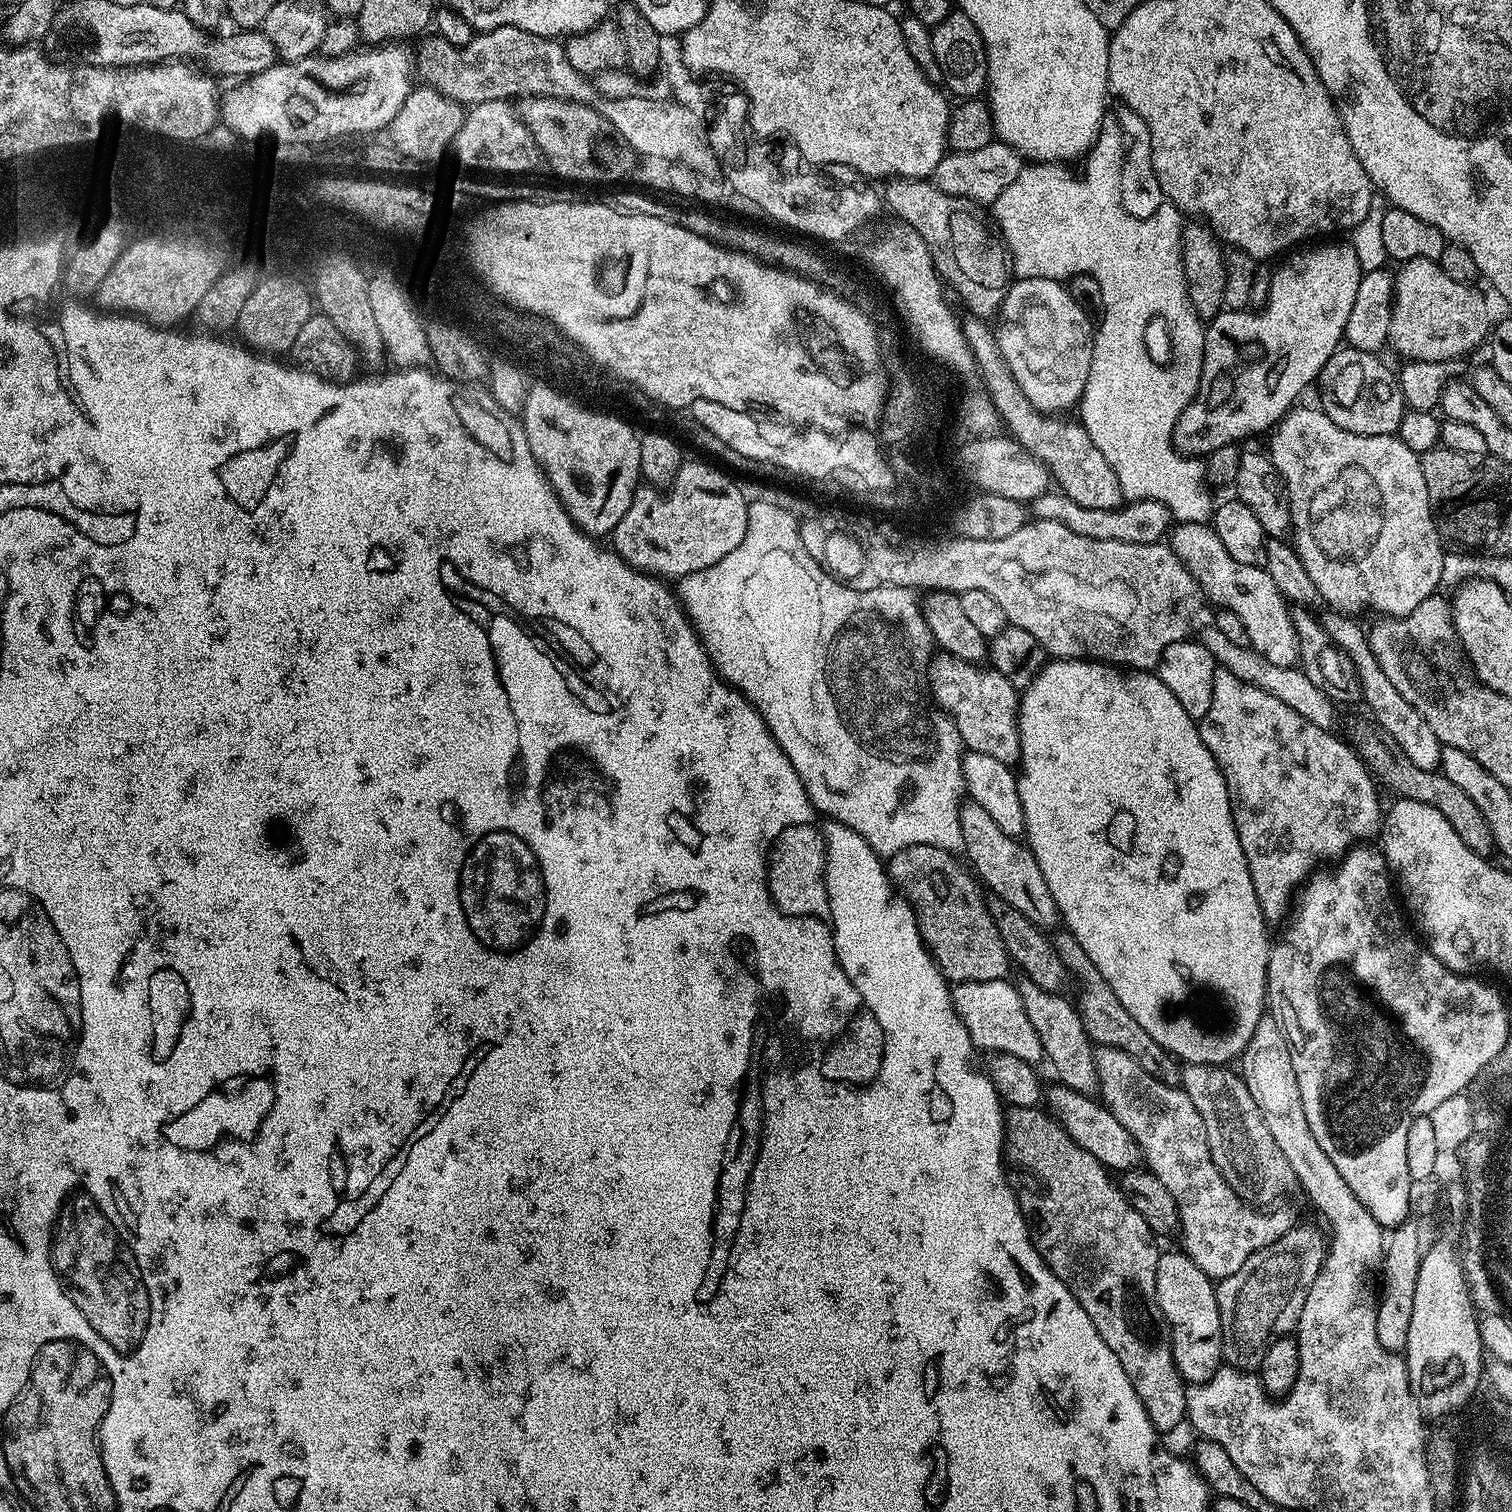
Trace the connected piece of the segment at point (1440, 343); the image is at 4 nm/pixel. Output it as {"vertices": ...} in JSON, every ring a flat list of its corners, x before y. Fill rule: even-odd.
{"vertices":[[1414,258,1413,260,1403,261,1399,265,1400,269,1395,269,1394,283,1392,286,1392,317,1390,318,1390,334,1388,335,1388,344,1398,355,1404,356,1405,361,1421,360,1422,362,1446,362,1447,360,1459,360,1467,357,1467,352,1472,352,1480,343,1487,341,1490,336,1490,323,1488,324,1488,304,1484,301,1484,296,1479,292,1479,287,1463,284,1462,282,1454,282,1447,274,1442,274,1439,263,1426,258]]}

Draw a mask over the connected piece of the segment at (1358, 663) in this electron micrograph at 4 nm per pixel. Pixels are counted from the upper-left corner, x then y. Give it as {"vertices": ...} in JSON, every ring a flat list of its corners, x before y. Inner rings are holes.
{"vertices":[[1335,610,1325,611,1325,615,1321,615,1320,621,1323,629,1326,630,1326,634,1330,636,1340,649,1347,654,1351,661,1355,664,1355,669,1358,670,1359,681,1362,682,1363,688,1363,703,1367,705,1370,712,1369,715,1373,718,1375,723,1378,723,1392,738,1398,743,1406,753,1406,758,1410,762,1414,763,1414,766,1421,767,1422,770,1437,771,1441,762,1441,750,1443,748,1437,735,1434,734,1434,730,1430,729,1430,724,1426,722,1422,714,1418,714,1418,710,1414,709,1409,702,1398,692,1393,685,1391,685,1390,678,1386,677,1386,674,1382,673,1382,668,1378,666,1377,659,1374,658,1373,650,1368,644,1367,633,1365,629,1354,620,1353,617,1340,613]]}

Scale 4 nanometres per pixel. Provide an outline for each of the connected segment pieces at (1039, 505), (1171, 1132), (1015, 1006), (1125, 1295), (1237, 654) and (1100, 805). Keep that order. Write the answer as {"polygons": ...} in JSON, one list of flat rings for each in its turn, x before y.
{"polygons":[[[1060,490,1046,491,1031,501,1030,512,1037,520,1058,522,1058,526,1066,526,1066,530,1074,530,1074,534,1082,534,1084,538,1102,538,1110,542,1131,544,1159,544,1169,535,1174,524,1172,512,1162,506,1162,502,1134,500,1124,502,1116,509,1096,510,1078,505]],[[1097,1047,1096,1073,1100,1079,1098,1085,1098,1096,1104,1107,1130,1130,1130,1138,1138,1142,1140,1154,1147,1171,1154,1173,1158,1182,1174,1194,1174,1202,1178,1206,1180,1215,1180,1226,1178,1237,1182,1243,1182,1250,1214,1282,1225,1280,1234,1270,1250,1258,1258,1250,1278,1242,1282,1234,1286,1234,1297,1223,1296,1216,1286,1209,1280,1208,1277,1212,1264,1211,1251,1203,1245,1202,1239,1194,1222,1178,1218,1166,1214,1166,1214,1158,1210,1154,1210,1146,1206,1138,1206,1126,1202,1122,1202,1114,1190,1102,1190,1098,1184,1092,1183,1087,1164,1084,1158,1078,1152,1077,1138,1064,1128,1053,1118,1048]],[[1005,978,1002,980,991,980,990,982,962,982,961,984,955,985,952,988,952,1005,956,1007,956,1012,962,1018,962,1022,966,1026,966,1030,970,1034,973,1045,977,1049,985,1048,985,1053,991,1054,994,1052,1001,1052,1002,1054,1014,1054,1014,1058,1022,1058,1027,1064,1033,1066,1039,1065,1039,1060,1043,1061,1045,1059,1044,1047,1042,1042,1038,1038,1038,1030,1034,1030,1033,1023,1030,1022,1030,1018,1026,1016,1026,1006,1022,1006,1022,998,1020,997,1020,989,1015,983,1011,984,1011,979]],[[1009,1107,1004,1114,1002,1156,1007,1171,1018,1185,1016,1198,1032,1230,1032,1240,1050,1270,1054,1270,1070,1294,1078,1298,1078,1306,1090,1314,1090,1322,1094,1322,1094,1330,1102,1334,1102,1342,1118,1354,1118,1362,1122,1362,1130,1386,1138,1390,1138,1398,1142,1398,1142,1406,1146,1406,1146,1414,1150,1422,1154,1422,1156,1431,1163,1434,1174,1430,1174,1426,1178,1426,1178,1422,1185,1420,1188,1414,1186,1381,1180,1377,1174,1362,1172,1329,1162,1314,1162,1306,1158,1306,1156,1271,1161,1249,1156,1248,1157,1237,1150,1230,1146,1218,1142,1218,1142,1214,1138,1214,1122,1194,1113,1173,1098,1162,1090,1150,1082,1150,1082,1146,1078,1146,1078,1142,1074,1142,1047,1111,1040,1111,1039,1107]],[[1214,626,1202,628,1199,629,1201,632,1198,632,1198,639,1201,644,1206,646,1206,650,1210,650,1210,654,1215,658,1219,667,1230,670,1230,674,1234,674,1236,678,1242,678,1242,682,1250,682,1254,686,1258,686,1258,690,1266,690,1270,694,1274,694,1274,698,1286,702,1286,706,1290,706,1290,710,1298,710,1298,714,1302,714,1302,718,1314,722,1314,726,1329,730,1337,727,1335,725,1337,705,1326,694,1322,694,1322,690,1318,690,1318,686,1314,686,1314,682,1310,682,1310,678,1306,678,1306,674,1299,666,1294,668,1278,666,1276,663,1262,658,1262,654,1258,654,1258,650,1254,650,1251,646,1238,646,1235,642,1230,642,1230,638,1226,638,1226,634,1222,634,1222,630,1218,630]],[[1063,658,1045,663,1032,679,1032,685,1023,689,1018,719,1020,759,1016,782,1025,816,1023,835,1042,870,1042,878,1046,878,1046,886,1050,886,1050,894,1054,894,1063,927,1078,938,1078,945,1094,962,1127,1013,1176,1060,1184,1064,1231,1065,1244,1055,1254,1035,1254,1026,1258,1026,1266,1014,1270,928,1258,904,1258,894,1254,892,1250,866,1246,866,1246,854,1242,854,1242,842,1238,842,1226,782,1218,770,1218,762,1214,762,1210,750,1206,750,1206,742,1202,742,1197,721,1182,710,1178,698,1174,698,1159,675,1151,671,1125,670,1098,660]]]}

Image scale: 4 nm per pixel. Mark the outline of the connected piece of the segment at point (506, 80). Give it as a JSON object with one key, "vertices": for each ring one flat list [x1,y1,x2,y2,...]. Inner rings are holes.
{"vertices":[[513,25,473,35,471,42,461,48,435,34,424,39,419,41,420,49,414,52,415,75,417,77,420,75,424,79,421,81,427,87,438,90,443,96,461,106,471,106,491,100,511,101,521,96,553,96,563,100,573,100,579,104,597,103,598,93,595,83,585,73,574,70,574,66,570,66,570,58,566,58,564,44,559,39,527,33,526,30,516,29]]}

